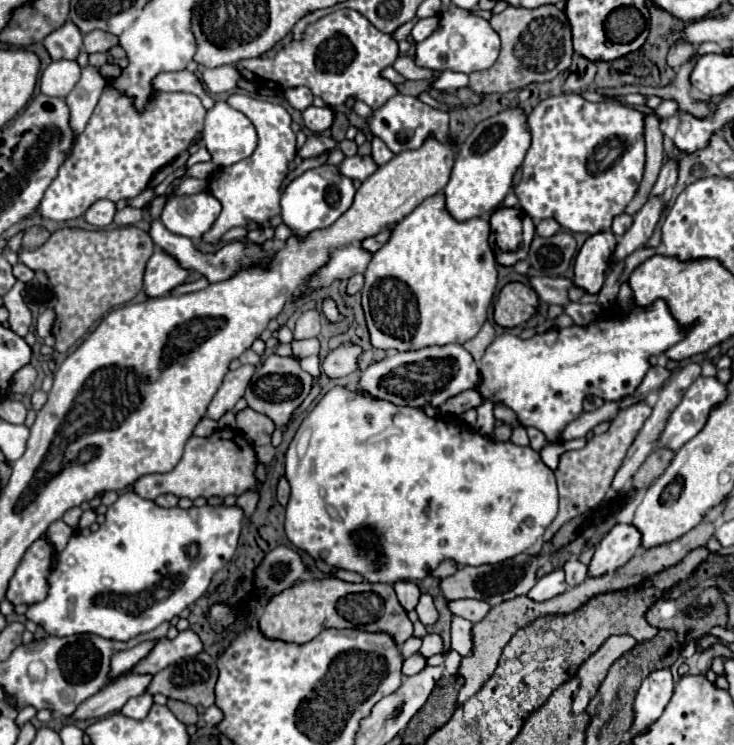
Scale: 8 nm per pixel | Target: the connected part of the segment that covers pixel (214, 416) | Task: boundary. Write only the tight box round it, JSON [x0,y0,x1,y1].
[207,366,255,420]

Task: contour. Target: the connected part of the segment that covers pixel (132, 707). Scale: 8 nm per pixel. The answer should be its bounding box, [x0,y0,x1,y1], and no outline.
[119,694,153,720]

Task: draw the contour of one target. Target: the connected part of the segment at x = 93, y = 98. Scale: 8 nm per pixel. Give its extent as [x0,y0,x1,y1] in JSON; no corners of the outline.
[65,66,107,144]

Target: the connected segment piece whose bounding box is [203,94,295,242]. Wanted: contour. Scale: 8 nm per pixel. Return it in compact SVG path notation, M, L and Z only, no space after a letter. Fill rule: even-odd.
M231 94L227 98L227 102L233 108L237 108L239 112L243 112L253 122L259 142L257 142L255 152L249 158L229 166L229 170L219 168L213 174L213 178L209 178L207 190L211 196L215 196L219 200L219 204L223 208L221 208L221 214L217 216L217 220L213 222L213 226L209 228L209 232L203 236L207 242L221 238L233 226L257 228L271 216L279 214L281 212L279 186L289 172L289 168L287 168L289 162L295 158L295 133L291 127L293 121L289 112L281 104L257 100L249 94Z

